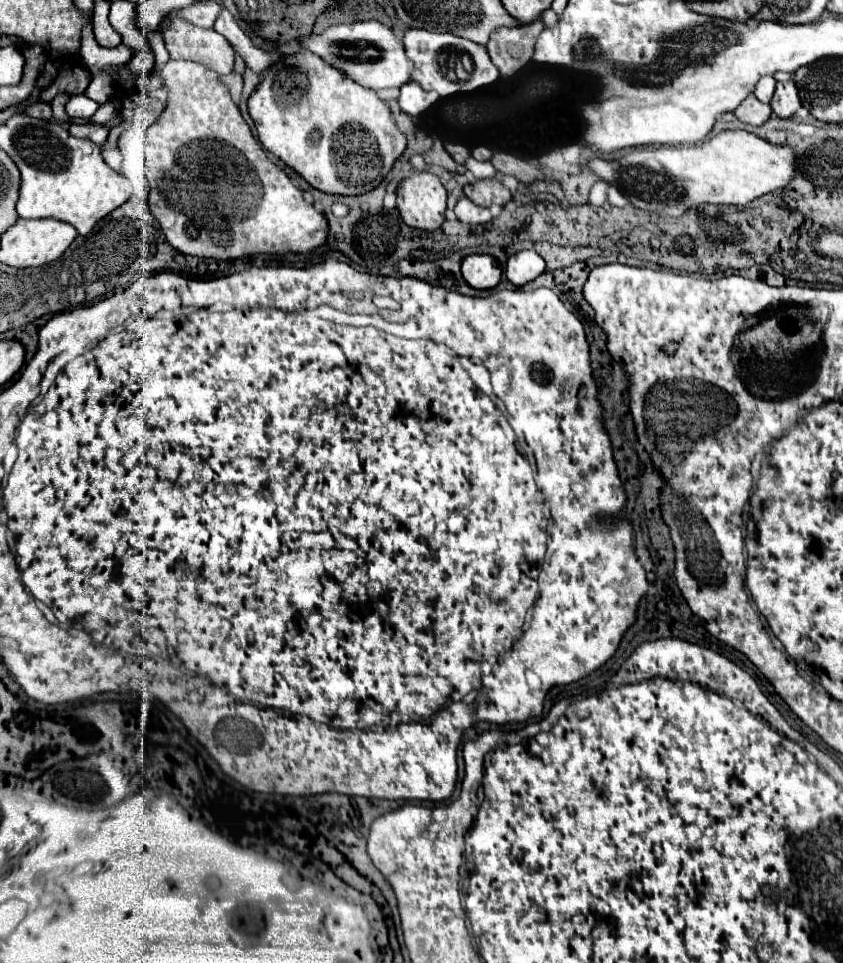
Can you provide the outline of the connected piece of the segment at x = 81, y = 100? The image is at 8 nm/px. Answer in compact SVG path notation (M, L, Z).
M77 94L77 96L71 96L65 110L71 118L91 118L95 114L95 110L99 108L97 102L93 102L91 98L87 98L85 94Z

